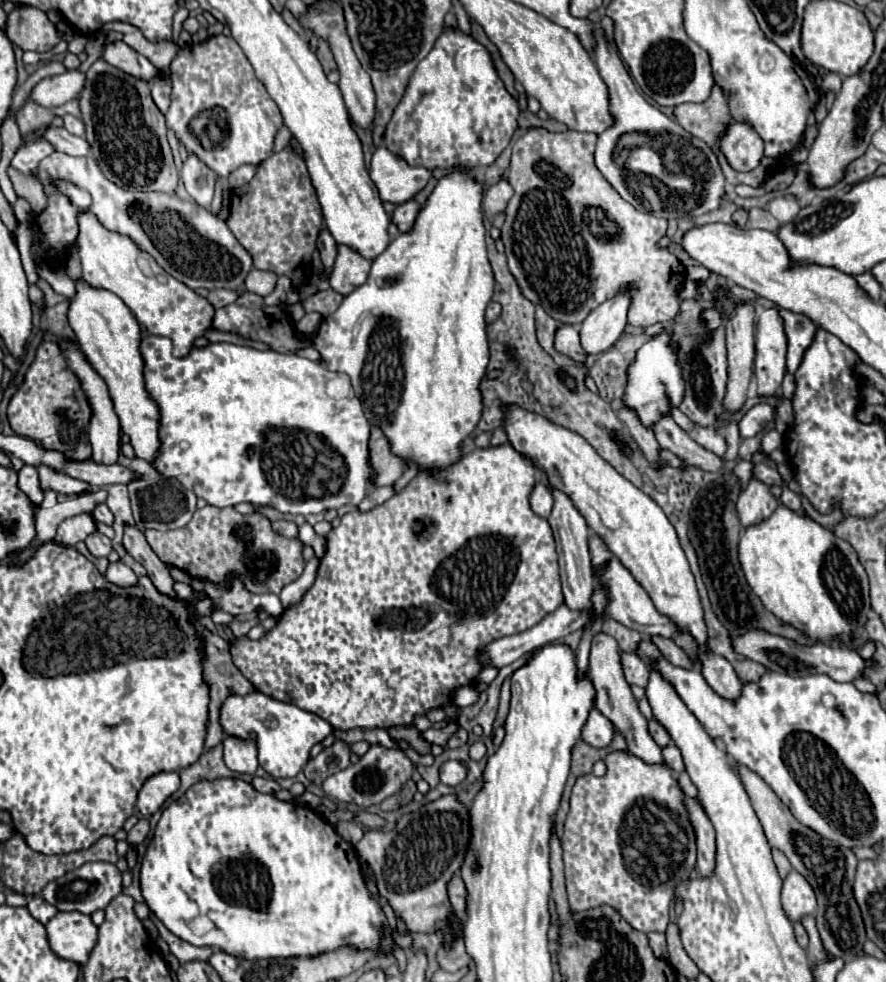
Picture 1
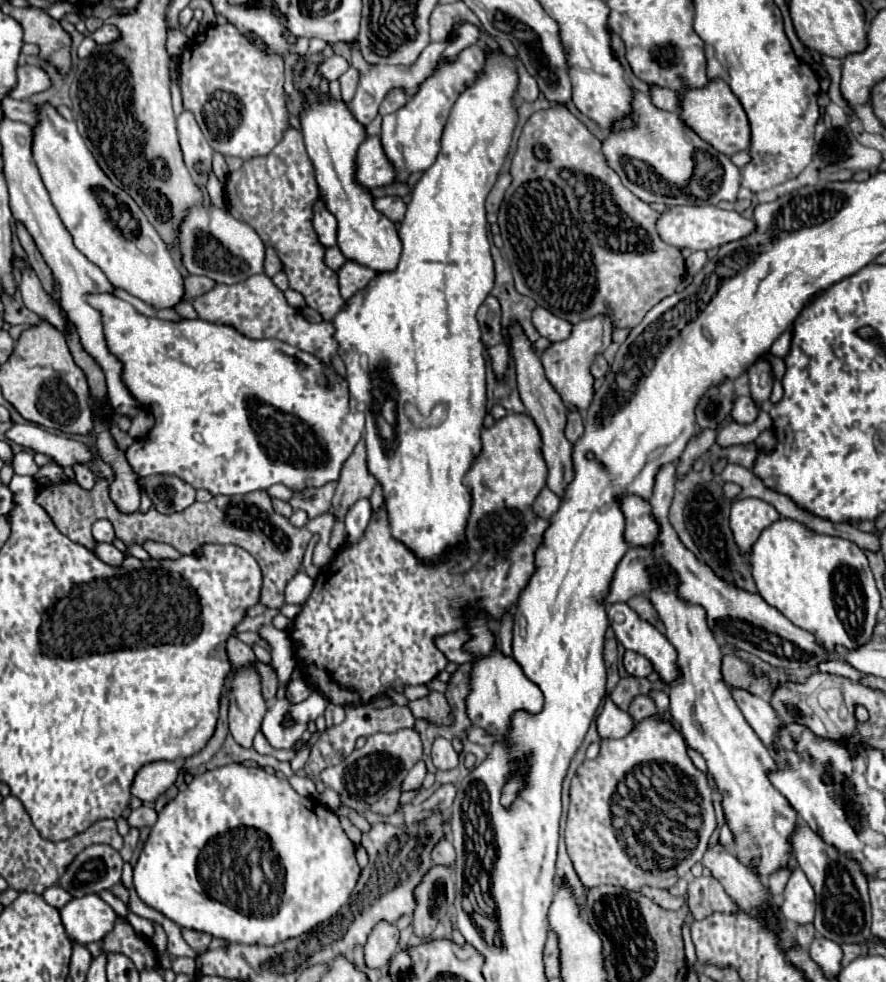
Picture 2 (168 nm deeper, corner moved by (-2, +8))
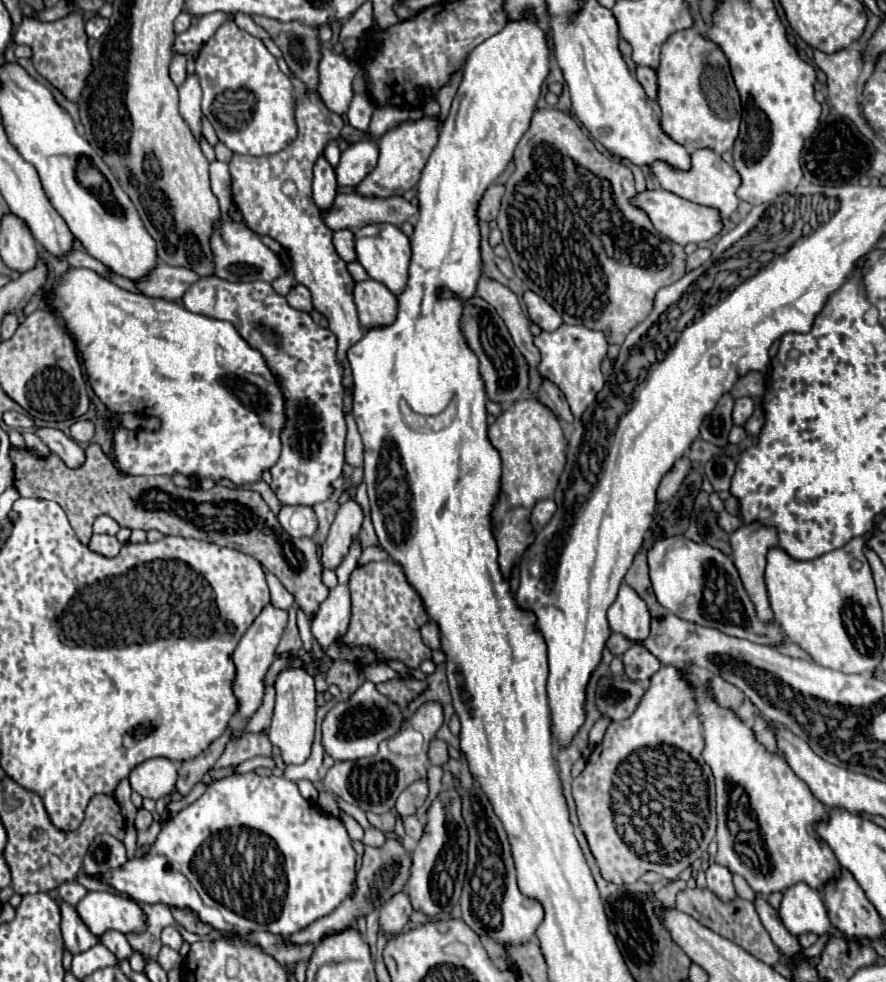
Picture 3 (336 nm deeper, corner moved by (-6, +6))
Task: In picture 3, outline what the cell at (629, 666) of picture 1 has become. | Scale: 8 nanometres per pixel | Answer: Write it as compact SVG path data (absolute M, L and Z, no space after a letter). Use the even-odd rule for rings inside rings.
M635 643L623 653L623 667L631 681L647 683L659 671L661 663L657 657L653 657L653 653L649 653L649 649L645 649L641 643Z

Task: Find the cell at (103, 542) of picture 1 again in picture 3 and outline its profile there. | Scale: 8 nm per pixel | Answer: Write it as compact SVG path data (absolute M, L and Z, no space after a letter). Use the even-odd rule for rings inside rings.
M101 515L95 519L95 525L93 525L93 533L105 533L105 535L115 535L119 531L119 525L115 519L107 517L107 515Z

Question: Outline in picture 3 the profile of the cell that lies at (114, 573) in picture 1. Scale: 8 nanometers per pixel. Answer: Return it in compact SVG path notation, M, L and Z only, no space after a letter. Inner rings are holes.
M93 535L89 541L89 549L103 557L117 557L121 543L111 535Z

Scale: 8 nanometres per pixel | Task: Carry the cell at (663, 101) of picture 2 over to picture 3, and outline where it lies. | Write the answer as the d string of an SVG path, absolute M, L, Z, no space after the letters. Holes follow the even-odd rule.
M637 67L637 79L651 99L657 99L657 75L649 67Z

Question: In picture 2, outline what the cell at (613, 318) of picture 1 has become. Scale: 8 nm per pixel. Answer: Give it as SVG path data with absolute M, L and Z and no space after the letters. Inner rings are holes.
M597 315L593 319L585 319L577 325L573 325L571 335L567 339L551 343L541 353L541 363L545 367L545 375L565 405L573 405L579 411L585 411L589 407L589 403L593 399L591 363L597 353L603 353L611 345L611 333L613 333L611 319L607 315Z

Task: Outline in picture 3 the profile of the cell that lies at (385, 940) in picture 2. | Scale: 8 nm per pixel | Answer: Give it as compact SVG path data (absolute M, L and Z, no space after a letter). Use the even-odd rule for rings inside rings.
M399 893L399 895L391 897L381 907L381 913L379 913L379 927L381 927L383 935L391 937L391 935L401 933L403 927L407 925L407 921L409 921L411 911L413 911L413 907L411 907L409 897L405 893Z

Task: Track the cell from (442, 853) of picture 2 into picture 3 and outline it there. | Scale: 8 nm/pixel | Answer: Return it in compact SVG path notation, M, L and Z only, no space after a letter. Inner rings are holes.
M415 815L413 817L403 817L403 821L405 821L407 835L411 835L415 841L419 841L421 833L425 833L425 823L421 823Z

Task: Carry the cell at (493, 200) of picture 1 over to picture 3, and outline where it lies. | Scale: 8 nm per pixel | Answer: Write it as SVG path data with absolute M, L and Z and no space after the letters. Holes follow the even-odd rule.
M491 185L485 191L485 195L483 195L481 203L479 203L479 211L477 211L477 215L479 215L481 221L489 223L489 221L493 221L497 217L503 193L505 193L505 185Z

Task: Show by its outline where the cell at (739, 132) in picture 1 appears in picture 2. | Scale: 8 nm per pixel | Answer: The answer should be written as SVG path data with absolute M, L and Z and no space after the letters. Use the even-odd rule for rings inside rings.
M709 79L707 87L701 89L683 89L679 93L679 105L681 121L719 153L731 157L737 151L749 149L749 121L745 119L745 111L739 99L723 79Z

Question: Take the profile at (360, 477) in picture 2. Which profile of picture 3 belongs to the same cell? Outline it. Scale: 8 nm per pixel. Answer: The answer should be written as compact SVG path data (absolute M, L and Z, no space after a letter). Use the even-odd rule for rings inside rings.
M355 499L345 501L335 515L327 541L323 543L323 557L321 557L323 567L335 569L341 563L341 559L345 557L345 553L351 545L351 539L359 533L361 523L363 523L361 505Z

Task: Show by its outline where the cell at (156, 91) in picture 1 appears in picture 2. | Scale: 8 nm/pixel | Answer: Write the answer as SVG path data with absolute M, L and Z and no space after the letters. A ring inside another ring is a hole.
M169 29L169 39L167 39L167 49L169 49L169 56L173 57L181 54L181 49L185 47L187 37L181 31L171 31Z

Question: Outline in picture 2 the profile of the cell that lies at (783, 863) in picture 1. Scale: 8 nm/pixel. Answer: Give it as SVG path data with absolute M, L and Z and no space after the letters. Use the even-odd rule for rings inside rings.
M787 867L775 871L775 873L769 877L769 881L767 881L767 889L775 895L775 899L779 899L779 895L783 893L787 879L789 879L789 869L787 869Z

